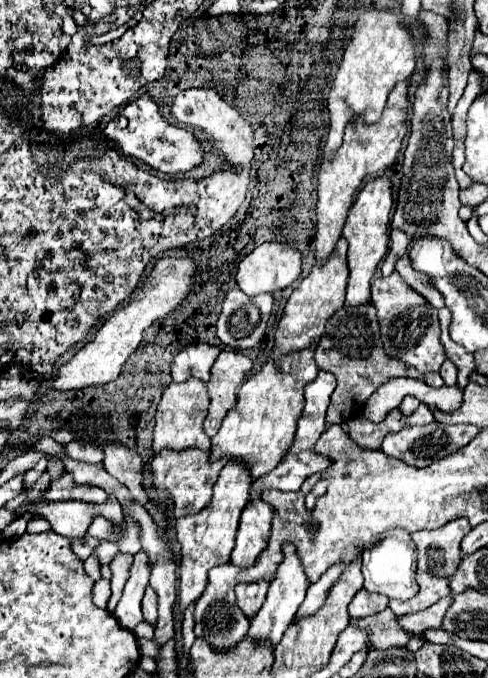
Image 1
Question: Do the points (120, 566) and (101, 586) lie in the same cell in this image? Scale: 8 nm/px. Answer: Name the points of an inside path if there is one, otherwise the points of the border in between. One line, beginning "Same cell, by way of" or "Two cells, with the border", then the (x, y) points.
Two cells, with the border (107, 610), (107, 604), (112, 594), (110, 581)

